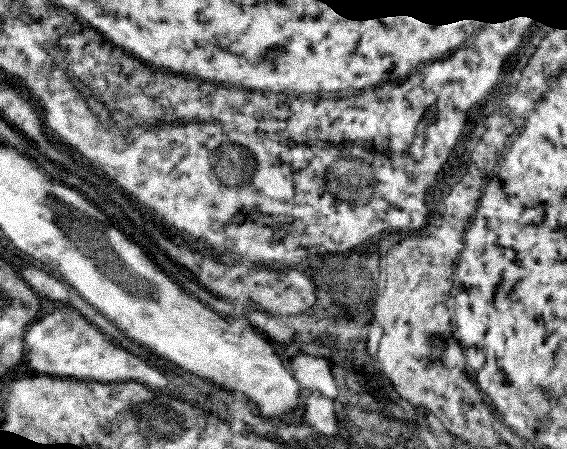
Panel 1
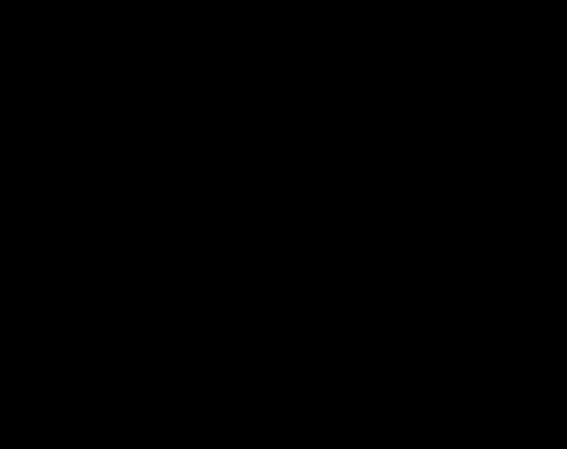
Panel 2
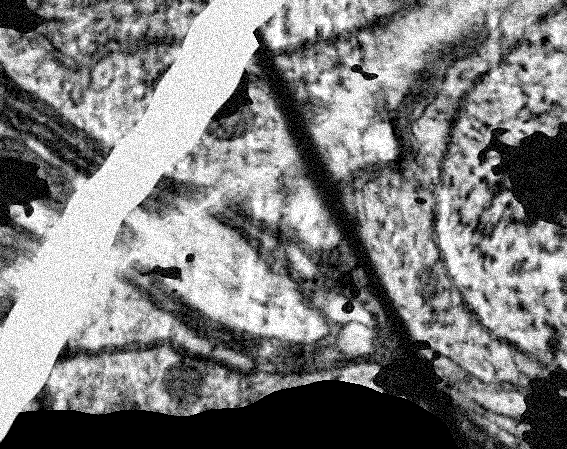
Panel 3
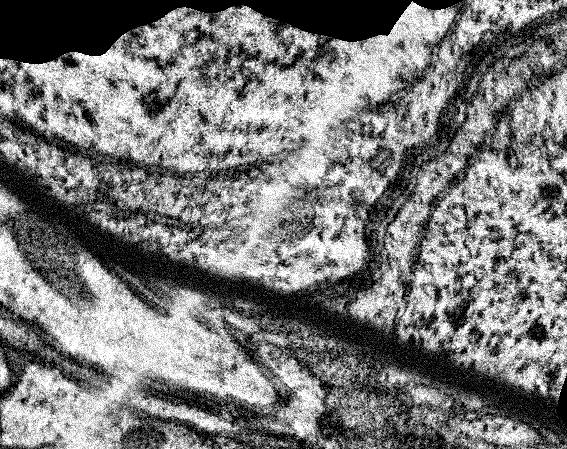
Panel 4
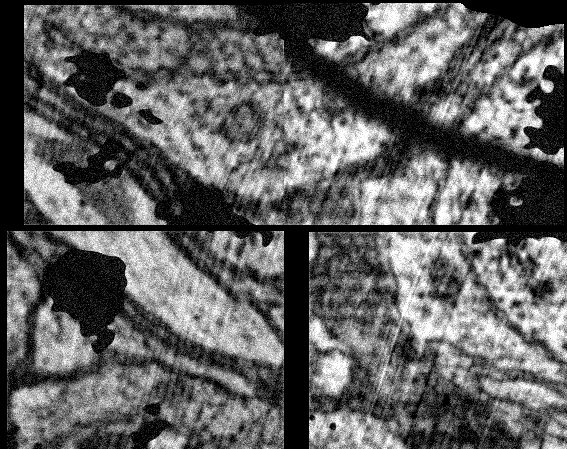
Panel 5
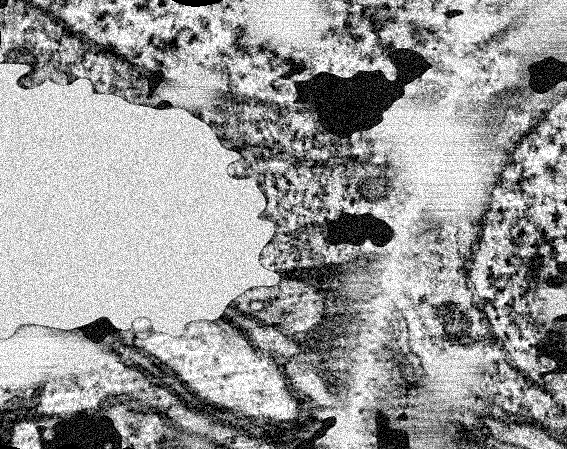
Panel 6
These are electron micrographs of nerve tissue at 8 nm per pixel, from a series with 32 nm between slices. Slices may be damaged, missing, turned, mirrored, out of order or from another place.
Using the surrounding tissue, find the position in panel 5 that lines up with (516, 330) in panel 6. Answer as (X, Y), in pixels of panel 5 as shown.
(504, 283)

